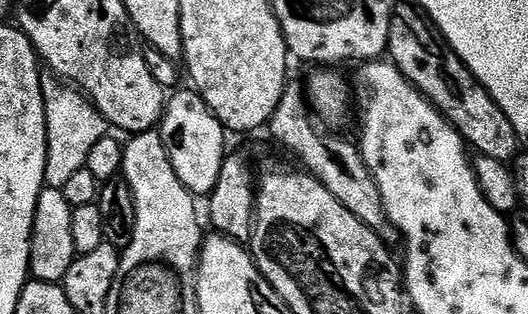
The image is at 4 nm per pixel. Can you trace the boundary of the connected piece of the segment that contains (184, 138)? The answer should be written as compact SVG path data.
M176 97L167 102L166 112L158 125L161 141L168 152L170 167L186 190L193 195L211 194L218 183L218 175L224 166L226 130L219 119L209 112L203 101L188 97Z

